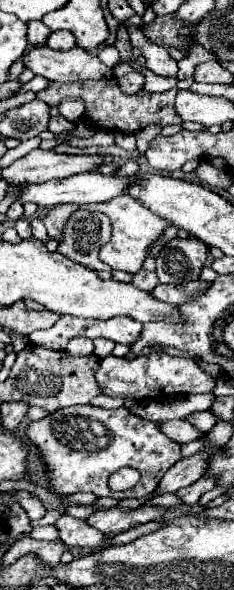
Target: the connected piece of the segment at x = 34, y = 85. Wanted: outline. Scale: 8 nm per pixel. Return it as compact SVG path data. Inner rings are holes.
M36 75L32 80L23 84L20 90L16 93L16 95L29 91L33 91L34 93L37 93L47 88L48 84L49 83L46 78Z

